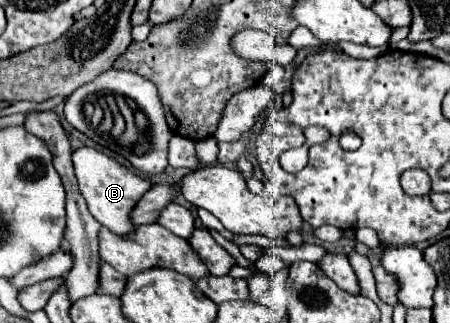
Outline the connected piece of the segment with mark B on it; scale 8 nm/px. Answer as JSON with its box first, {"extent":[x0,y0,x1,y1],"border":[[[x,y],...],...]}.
{"extent":[73,146,151,234],"border":[[[83,146],[73,152],[73,166],[75,166],[75,176],[79,180],[81,194],[87,200],[89,212],[115,234],[131,232],[135,226],[129,222],[129,212],[133,210],[137,200],[151,188],[151,182],[133,174],[131,170],[127,170],[107,154],[89,146]]]}

